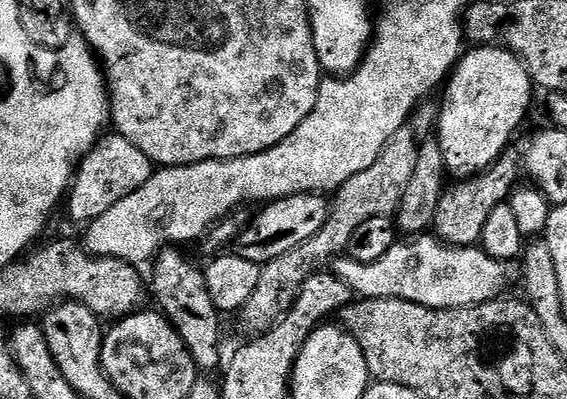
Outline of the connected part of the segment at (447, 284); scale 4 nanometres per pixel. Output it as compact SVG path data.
M434 234L400 239L385 250L377 262L357 262L343 254L334 264L333 274L345 282L356 297L397 298L430 308L472 308L486 300L498 300L510 286L511 275L517 272L514 263L495 260L482 247L452 248Z

